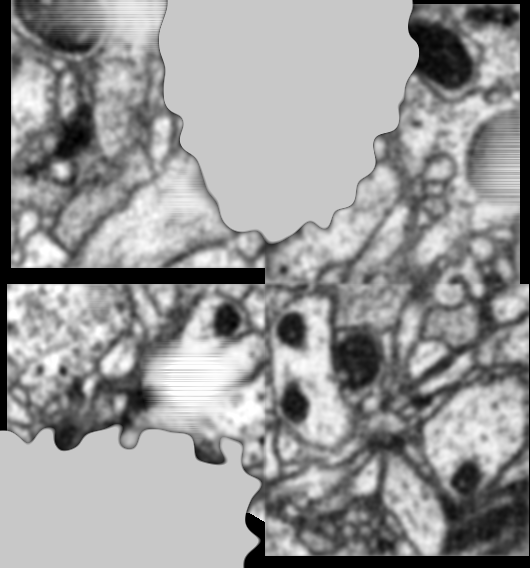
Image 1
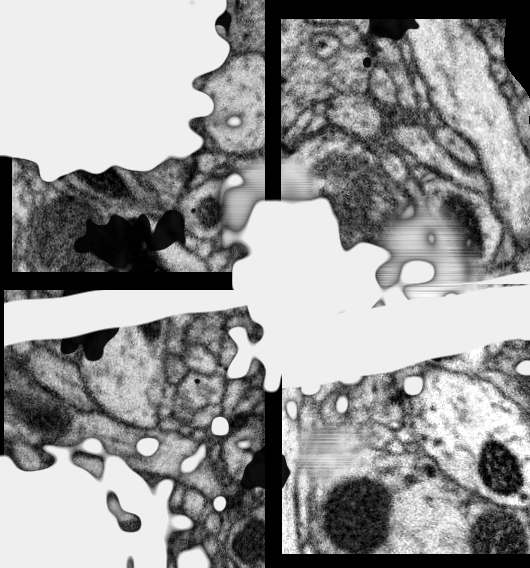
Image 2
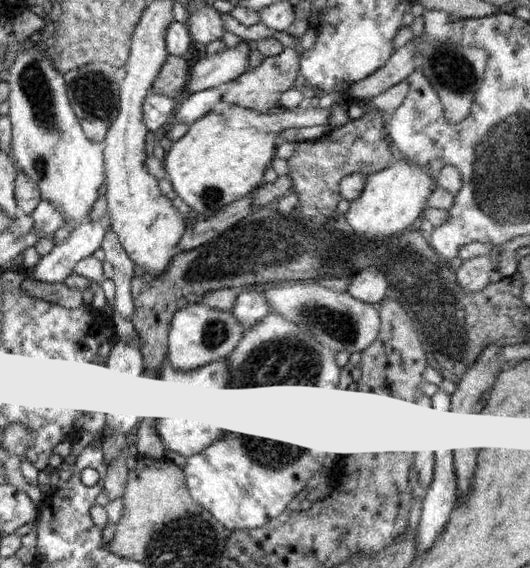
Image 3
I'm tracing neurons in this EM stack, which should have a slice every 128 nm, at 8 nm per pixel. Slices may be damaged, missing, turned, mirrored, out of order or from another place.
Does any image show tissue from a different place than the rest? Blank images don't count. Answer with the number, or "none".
none

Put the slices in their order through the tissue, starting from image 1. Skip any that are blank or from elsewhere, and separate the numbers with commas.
1, 3, 2

